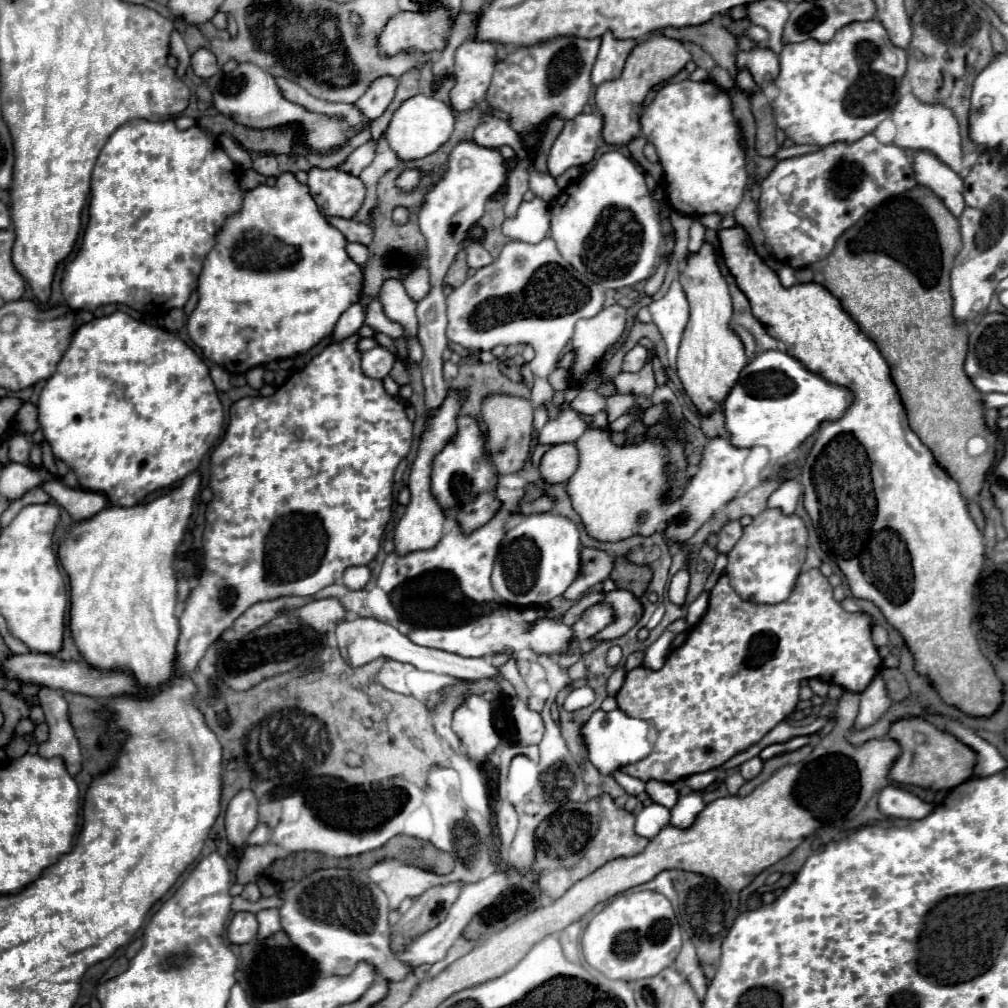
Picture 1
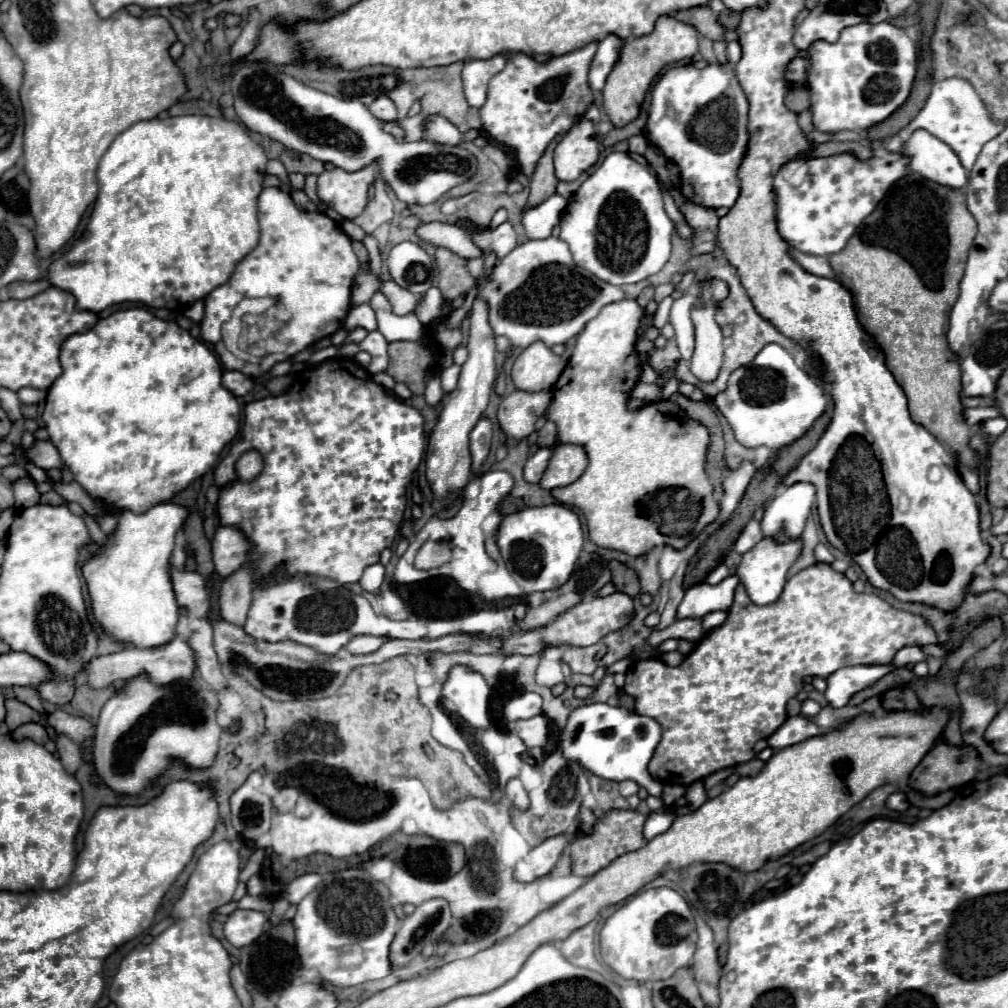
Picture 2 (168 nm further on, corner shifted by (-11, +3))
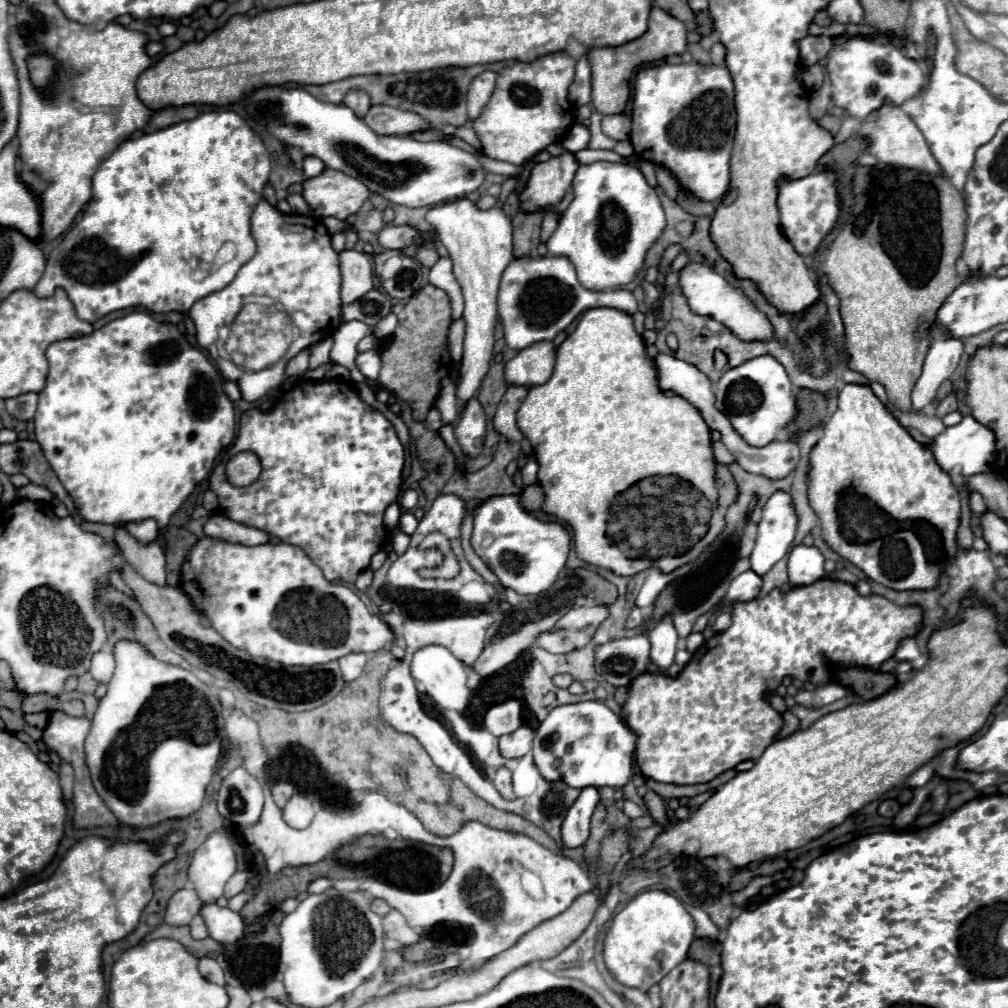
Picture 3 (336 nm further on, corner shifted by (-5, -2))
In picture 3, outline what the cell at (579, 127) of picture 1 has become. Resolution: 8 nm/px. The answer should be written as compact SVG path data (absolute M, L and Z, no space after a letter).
M570 151L544 163L536 163L526 189L520 193L520 207L524 211L536 211L562 201L578 167L580 163Z

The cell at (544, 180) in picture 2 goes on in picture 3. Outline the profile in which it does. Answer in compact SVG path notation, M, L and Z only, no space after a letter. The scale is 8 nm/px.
M518 211L512 217L512 229L514 229L514 255L526 257L532 255L540 243L540 223L542 213L540 211Z

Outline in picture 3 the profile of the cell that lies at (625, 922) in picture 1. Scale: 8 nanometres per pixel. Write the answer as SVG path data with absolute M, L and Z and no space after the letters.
M644 891L630 899L614 917L604 937L602 957L618 983L648 991L652 985L660 983L670 969L686 959L692 939L694 921L684 905L666 891Z

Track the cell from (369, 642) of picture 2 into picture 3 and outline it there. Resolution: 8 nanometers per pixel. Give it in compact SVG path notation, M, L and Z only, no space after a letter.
M348 653L344 657L340 657L340 669L344 675L344 681L354 681L356 677L360 677L364 665L366 665L368 655L366 653Z

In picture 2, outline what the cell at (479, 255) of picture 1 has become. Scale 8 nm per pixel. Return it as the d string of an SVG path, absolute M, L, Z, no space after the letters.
M422 222L416 228L416 236L422 242L428 242L432 246L442 246L448 248L452 252L456 252L462 258L478 258L482 256L482 252L478 252L476 244L470 240L470 234L460 228L460 226L452 226L452 224L442 224L442 222Z

